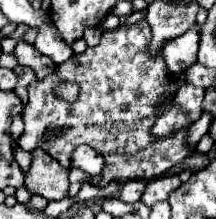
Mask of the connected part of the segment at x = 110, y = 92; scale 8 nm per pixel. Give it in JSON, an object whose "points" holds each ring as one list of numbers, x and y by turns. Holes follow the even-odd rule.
{"points":[[147,20,137,22,135,26,129,28,117,28,117,30,109,30,103,32,101,42,95,48,87,48,83,54,75,54,69,62,59,64,57,70,47,76,43,82,33,82,27,90,29,90,29,102,23,110,23,122,25,122,25,132,23,136,23,144,19,138,19,146,27,152,41,148,47,154,51,154,61,166,71,166,71,154,77,146,87,144,95,150,99,150,105,158,105,168,103,168,103,184,111,182,111,180,151,180,151,178,159,178,163,176,171,166,179,164,183,158,191,156,193,152,185,146,185,134,187,130,175,132,175,136,171,138,161,138,155,140,151,136,151,126,155,124,155,120,159,118,159,106,157,102,169,92,169,84,171,84,171,74,167,74,163,56,151,56,149,54,149,42,151,42,151,28,147,24],[61,80,67,82,75,82,81,88,81,94,75,102,65,102,59,100,57,96,53,96,53,86,59,84]]}

